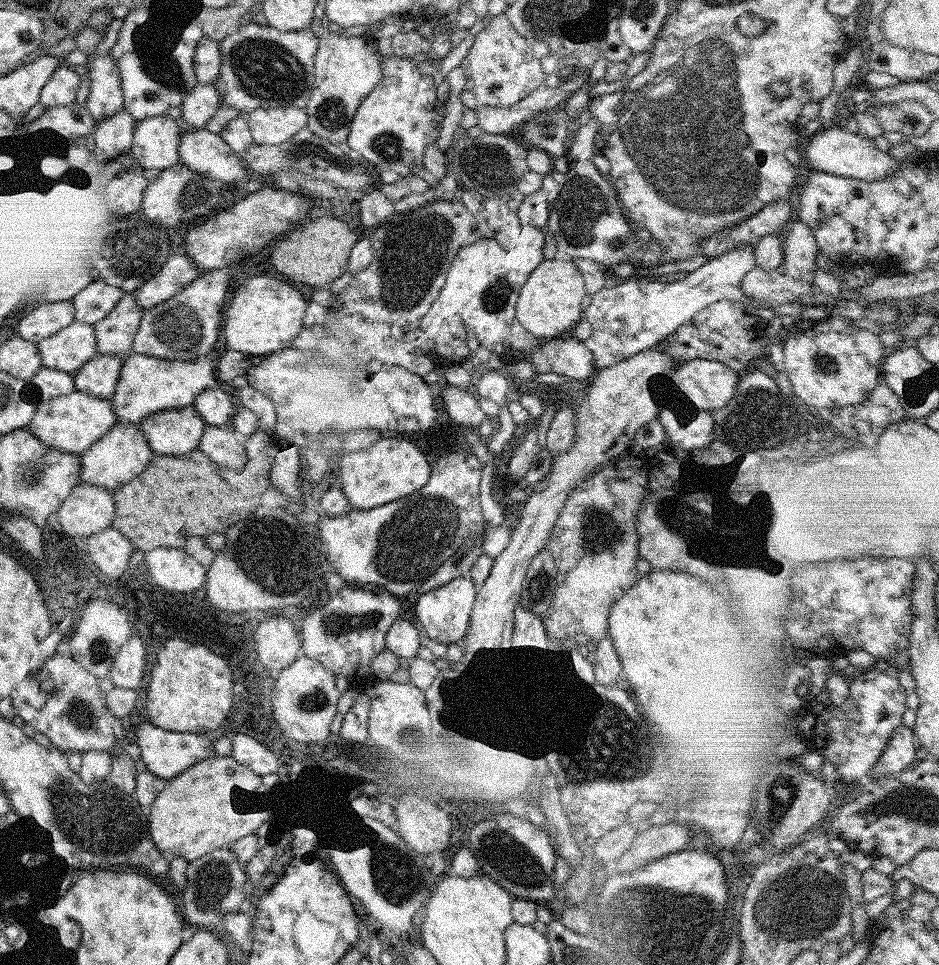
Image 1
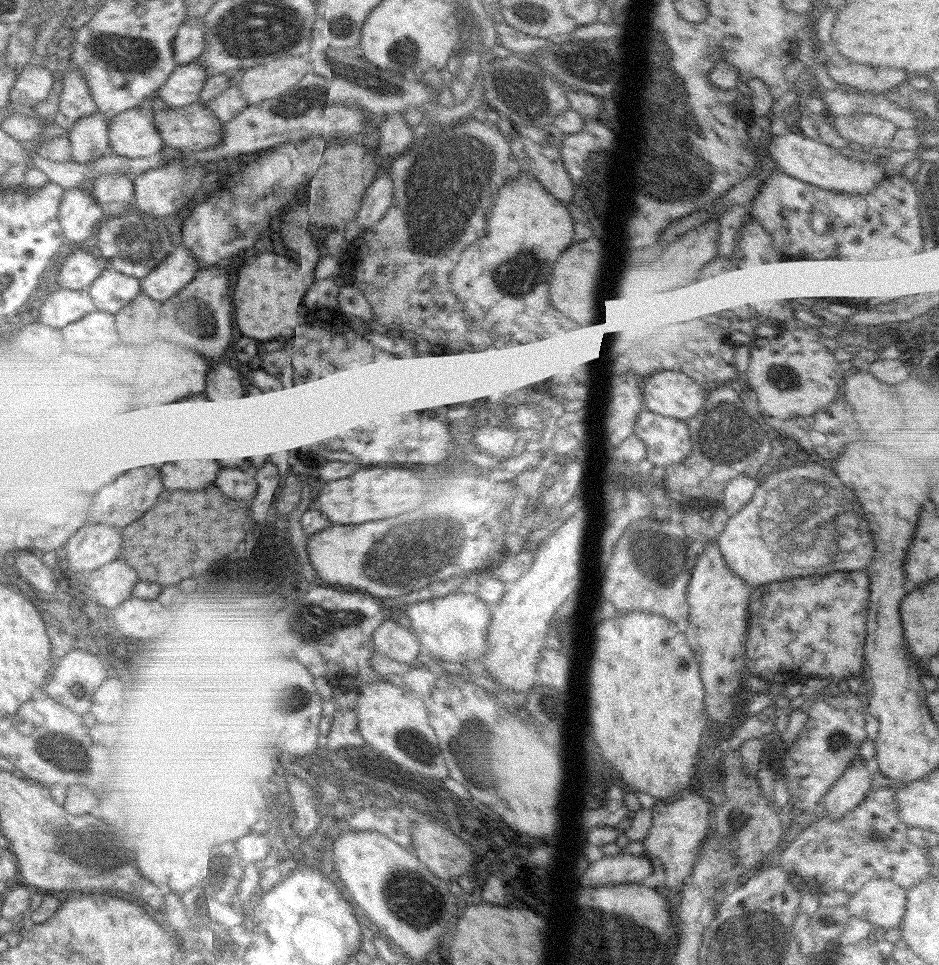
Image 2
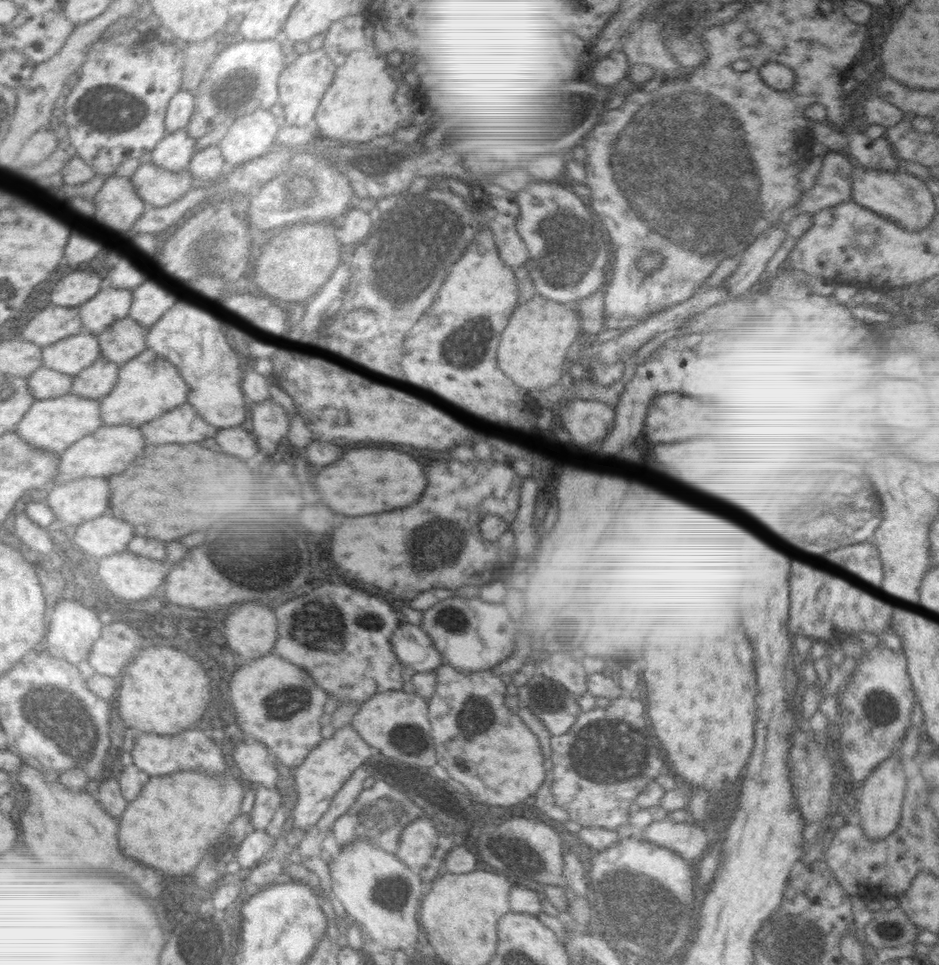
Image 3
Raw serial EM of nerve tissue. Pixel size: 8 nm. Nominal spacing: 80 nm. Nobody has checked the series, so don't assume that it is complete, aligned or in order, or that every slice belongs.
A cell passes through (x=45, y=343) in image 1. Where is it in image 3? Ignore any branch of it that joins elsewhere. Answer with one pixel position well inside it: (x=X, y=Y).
(x=73, y=355)

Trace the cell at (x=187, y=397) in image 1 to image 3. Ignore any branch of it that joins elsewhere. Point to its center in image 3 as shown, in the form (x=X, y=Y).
(x=149, y=386)

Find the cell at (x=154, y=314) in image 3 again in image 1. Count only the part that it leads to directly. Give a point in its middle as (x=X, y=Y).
(x=177, y=273)

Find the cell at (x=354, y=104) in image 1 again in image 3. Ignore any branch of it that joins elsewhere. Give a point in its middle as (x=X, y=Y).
(x=304, y=84)

